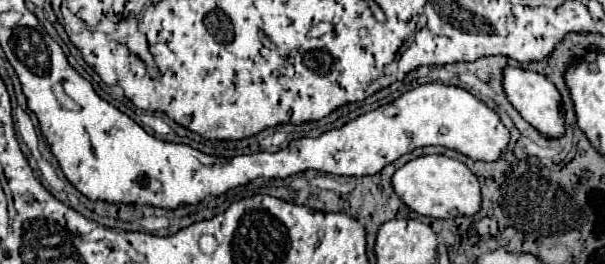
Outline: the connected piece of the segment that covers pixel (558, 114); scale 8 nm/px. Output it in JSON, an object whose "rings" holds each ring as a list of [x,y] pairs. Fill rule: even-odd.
{"rings":[[[505,67],[505,71],[503,71],[503,89],[505,89],[511,105],[543,137],[547,137],[547,139],[559,139],[563,135],[565,123],[563,123],[563,111],[561,111],[561,95],[559,95],[557,87],[547,77],[543,77],[539,73],[523,71],[523,69]]]}

